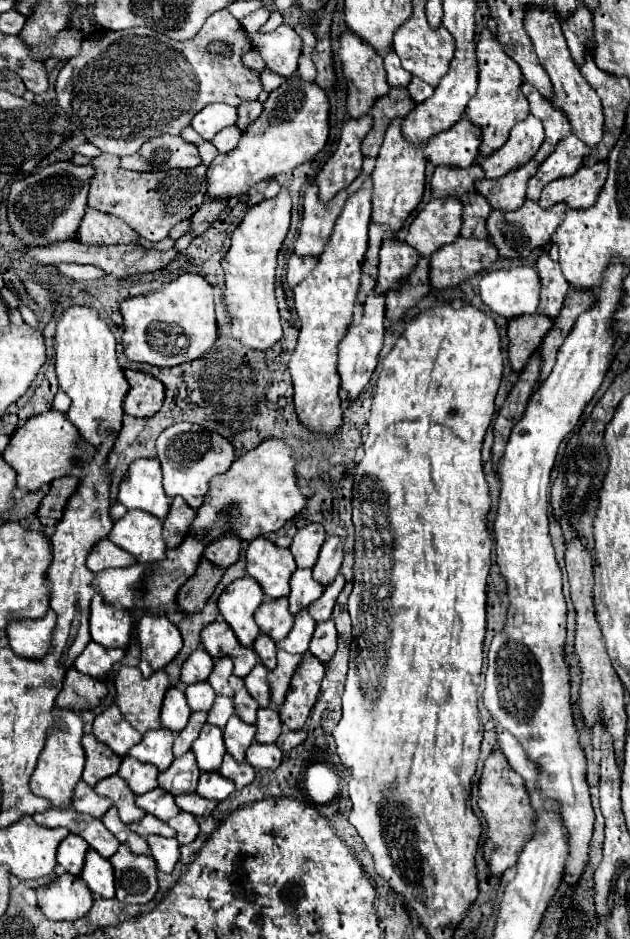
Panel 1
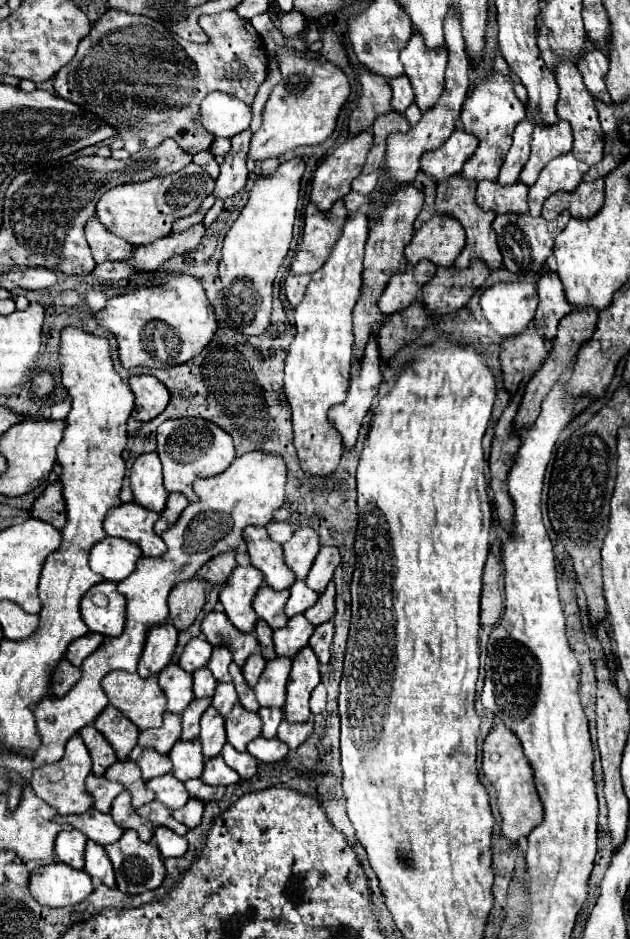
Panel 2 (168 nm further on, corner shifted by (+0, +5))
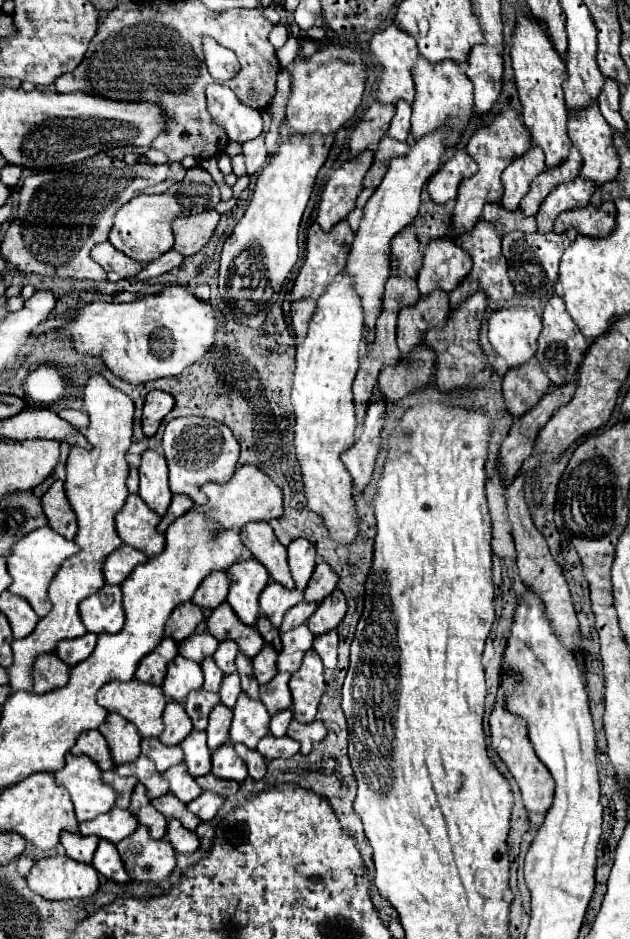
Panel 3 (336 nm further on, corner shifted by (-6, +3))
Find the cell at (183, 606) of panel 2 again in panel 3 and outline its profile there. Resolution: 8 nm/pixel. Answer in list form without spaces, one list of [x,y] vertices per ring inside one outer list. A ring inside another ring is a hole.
[[[185,601],[173,609],[173,613],[169,617],[169,625],[165,627],[165,633],[181,643],[189,635],[193,635],[195,627],[201,621],[203,621],[203,609],[199,605],[195,605],[193,601]]]

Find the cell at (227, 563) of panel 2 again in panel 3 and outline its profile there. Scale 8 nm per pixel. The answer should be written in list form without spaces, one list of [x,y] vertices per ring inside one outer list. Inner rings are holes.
[[[213,571],[209,573],[203,583],[199,585],[199,589],[193,595],[193,603],[203,607],[203,609],[215,609],[217,605],[221,605],[227,597],[227,589],[231,577],[227,571]]]

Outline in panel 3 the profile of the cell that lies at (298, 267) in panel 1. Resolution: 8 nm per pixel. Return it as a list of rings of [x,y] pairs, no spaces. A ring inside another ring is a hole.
[[[301,299],[291,303],[291,325],[299,341],[301,337],[305,337],[305,329],[307,329],[309,317],[313,315],[313,309],[315,309],[315,299]]]

